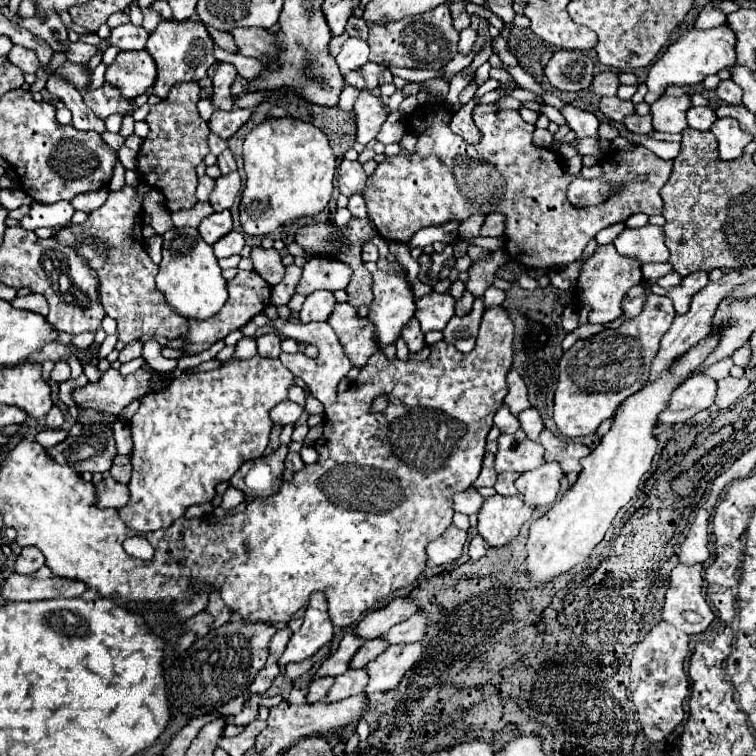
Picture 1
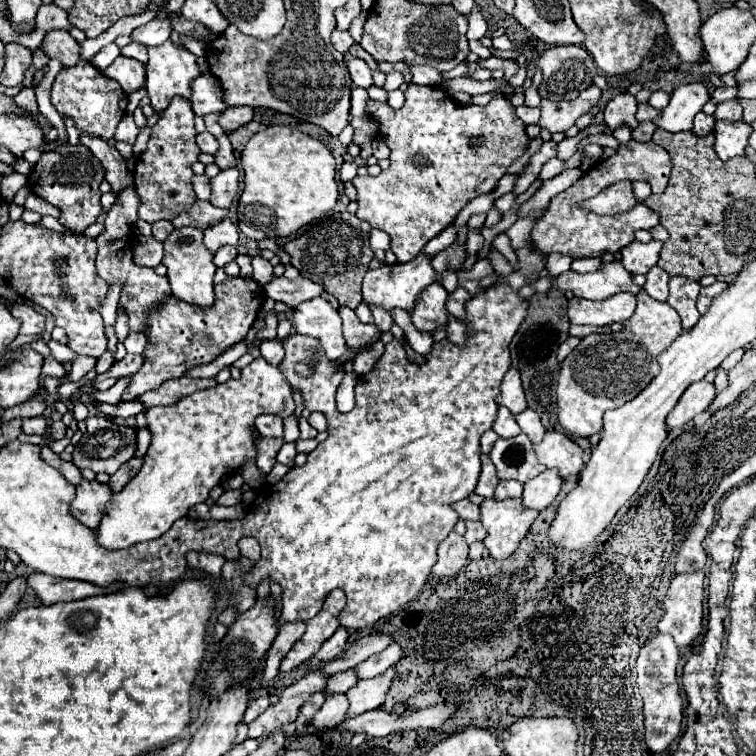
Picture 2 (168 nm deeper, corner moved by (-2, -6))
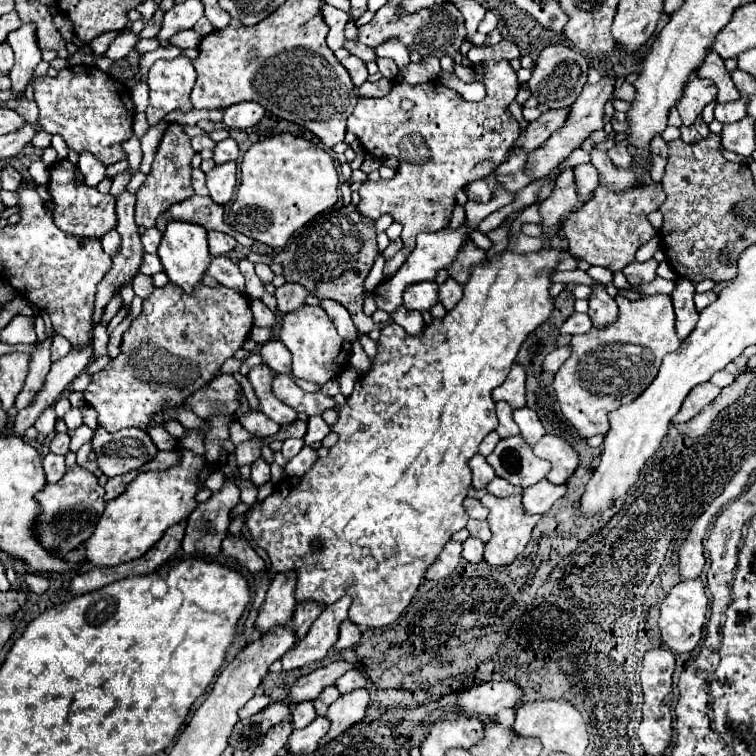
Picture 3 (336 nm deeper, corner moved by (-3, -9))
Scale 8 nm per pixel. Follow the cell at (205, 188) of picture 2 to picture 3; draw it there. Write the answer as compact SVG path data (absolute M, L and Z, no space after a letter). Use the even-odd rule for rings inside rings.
M192 169L192 187L194 187L196 195L208 195L206 175L202 173L202 169Z

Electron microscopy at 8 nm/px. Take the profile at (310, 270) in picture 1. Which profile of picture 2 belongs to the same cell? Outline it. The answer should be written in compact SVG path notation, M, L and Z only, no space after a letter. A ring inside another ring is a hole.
M299 276L297 280L275 278L265 286L265 294L269 298L273 298L275 302L285 302L291 308L299 306L305 300L321 296L323 292L325 292L325 288L321 284L315 284L311 280L303 280L303 276Z

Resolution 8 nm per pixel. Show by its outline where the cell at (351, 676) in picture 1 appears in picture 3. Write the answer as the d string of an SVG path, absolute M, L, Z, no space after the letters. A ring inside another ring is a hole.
M318 717L314 723L310 723L304 729L294 729L292 735L288 737L288 751L292 755L308 755L314 753L318 747L320 737L324 737L324 733L328 731L328 719L326 717Z

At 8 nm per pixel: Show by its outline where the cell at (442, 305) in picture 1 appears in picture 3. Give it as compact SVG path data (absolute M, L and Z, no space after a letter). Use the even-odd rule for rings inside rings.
M420 281L410 285L404 291L404 307L412 311L430 311L430 307L438 301L438 283L436 281Z

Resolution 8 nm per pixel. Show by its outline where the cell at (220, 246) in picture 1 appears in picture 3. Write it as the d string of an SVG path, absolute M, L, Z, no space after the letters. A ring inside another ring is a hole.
M212 257L212 263L208 265L206 275L214 277L220 285L230 287L230 289L240 291L242 295L246 295L244 277L242 277L238 265L234 265L230 259L226 259L226 257Z

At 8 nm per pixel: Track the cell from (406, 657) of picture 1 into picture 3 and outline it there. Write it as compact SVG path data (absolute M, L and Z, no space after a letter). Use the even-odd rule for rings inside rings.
M360 689L360 691L352 691L348 695L338 697L326 711L326 717L330 719L330 729L328 733L320 739L320 745L326 745L328 741L332 741L334 737L342 735L348 727L352 727L354 723L358 723L368 707L368 691Z

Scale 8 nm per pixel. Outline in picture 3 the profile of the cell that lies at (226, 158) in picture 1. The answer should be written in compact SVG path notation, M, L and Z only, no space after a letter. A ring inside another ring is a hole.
M228 137L214 147L214 161L216 163L226 163L226 161L236 161L238 159L238 143Z

